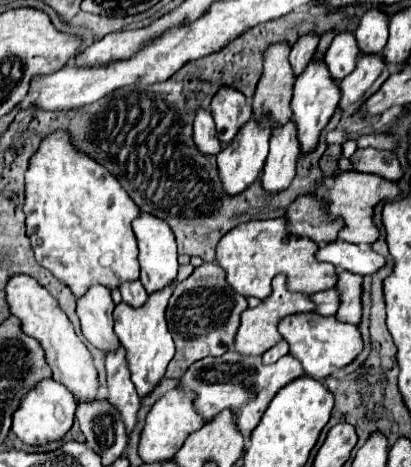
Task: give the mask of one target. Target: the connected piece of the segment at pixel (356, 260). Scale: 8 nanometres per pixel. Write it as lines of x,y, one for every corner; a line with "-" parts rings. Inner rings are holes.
340,240
320,246
318,260
330,262
338,270
348,270
360,276
372,276
386,264
386,258
376,254
370,246
356,246

